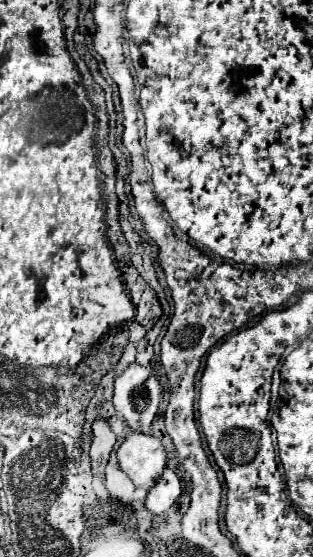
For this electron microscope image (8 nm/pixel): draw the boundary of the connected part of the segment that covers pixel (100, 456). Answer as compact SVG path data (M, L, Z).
M96 421L92 425L92 431L94 431L94 439L92 439L92 447L90 447L92 475L104 479L108 457L114 449L114 443L116 443L116 435L110 431L106 421Z

